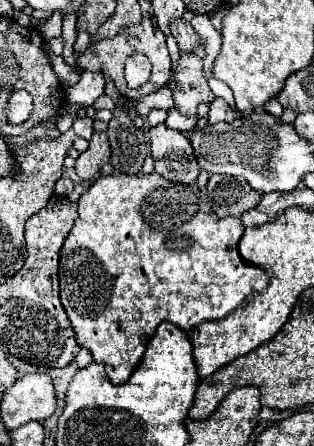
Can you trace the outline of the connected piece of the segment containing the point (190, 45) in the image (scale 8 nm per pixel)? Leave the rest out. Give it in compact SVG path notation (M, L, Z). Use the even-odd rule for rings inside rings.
M175 20L171 24L171 32L173 32L173 38L179 44L179 50L185 52L185 54L189 54L191 50L195 50L195 46L203 46L203 40L197 36L197 32L193 30L193 26L189 22Z

